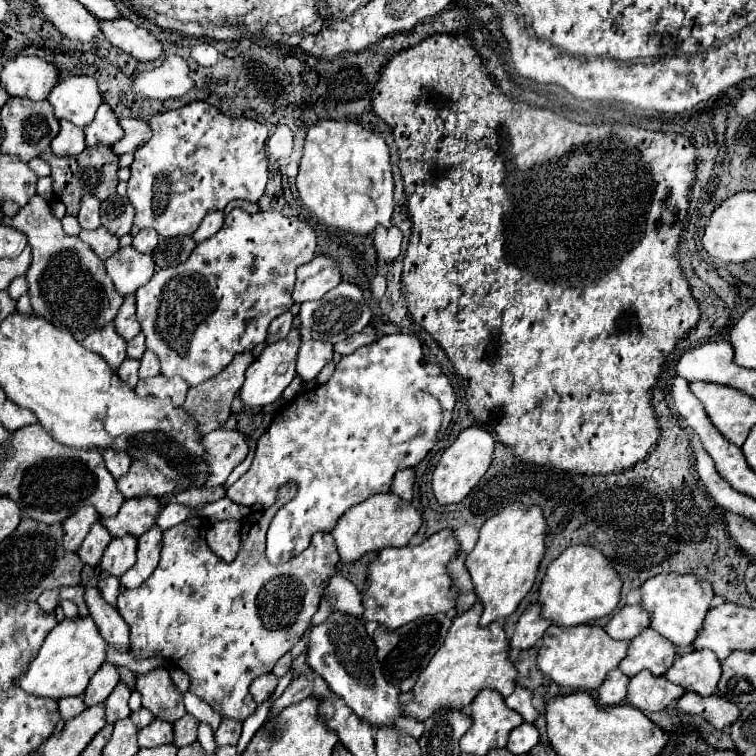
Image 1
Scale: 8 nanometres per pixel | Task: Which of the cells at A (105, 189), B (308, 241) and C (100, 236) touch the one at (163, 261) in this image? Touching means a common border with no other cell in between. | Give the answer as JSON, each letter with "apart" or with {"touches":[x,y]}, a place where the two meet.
{"A":"apart","B":{"touches":[180,263]},"C":"apart"}

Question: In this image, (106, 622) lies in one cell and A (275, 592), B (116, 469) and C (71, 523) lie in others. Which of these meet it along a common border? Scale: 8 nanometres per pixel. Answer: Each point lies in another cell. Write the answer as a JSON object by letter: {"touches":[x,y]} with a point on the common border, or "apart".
{"A":{"touches":[126,624]},"B":"apart","C":"apart"}

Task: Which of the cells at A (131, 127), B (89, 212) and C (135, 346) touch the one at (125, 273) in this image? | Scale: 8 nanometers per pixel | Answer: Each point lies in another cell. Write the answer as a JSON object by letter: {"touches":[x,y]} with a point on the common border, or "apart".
{"A":"apart","B":"apart","C":"apart"}

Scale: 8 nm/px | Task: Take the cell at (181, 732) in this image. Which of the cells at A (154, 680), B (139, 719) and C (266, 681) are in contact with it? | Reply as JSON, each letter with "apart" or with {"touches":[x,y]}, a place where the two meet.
{"A":{"touches":[179,718]},"B":"apart","C":"apart"}

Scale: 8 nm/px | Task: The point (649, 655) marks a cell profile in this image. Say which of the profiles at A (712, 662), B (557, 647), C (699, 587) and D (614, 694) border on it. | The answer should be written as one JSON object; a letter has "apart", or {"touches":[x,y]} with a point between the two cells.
{"A":{"touches":[670,667]},"B":{"touches":[625,656]},"C":{"touches":[663,636]},"D":{"touches":[623,672]}}

